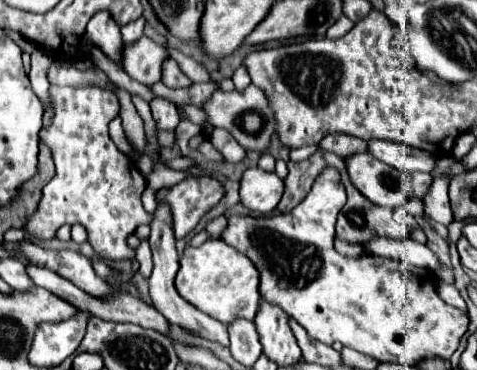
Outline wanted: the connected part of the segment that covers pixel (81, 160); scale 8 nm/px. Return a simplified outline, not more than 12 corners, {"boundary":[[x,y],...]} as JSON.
{"boundary":[[50,85],[40,143],[56,175],[26,235],[80,223],[98,257],[134,259],[154,215],[116,149],[116,93]]}

